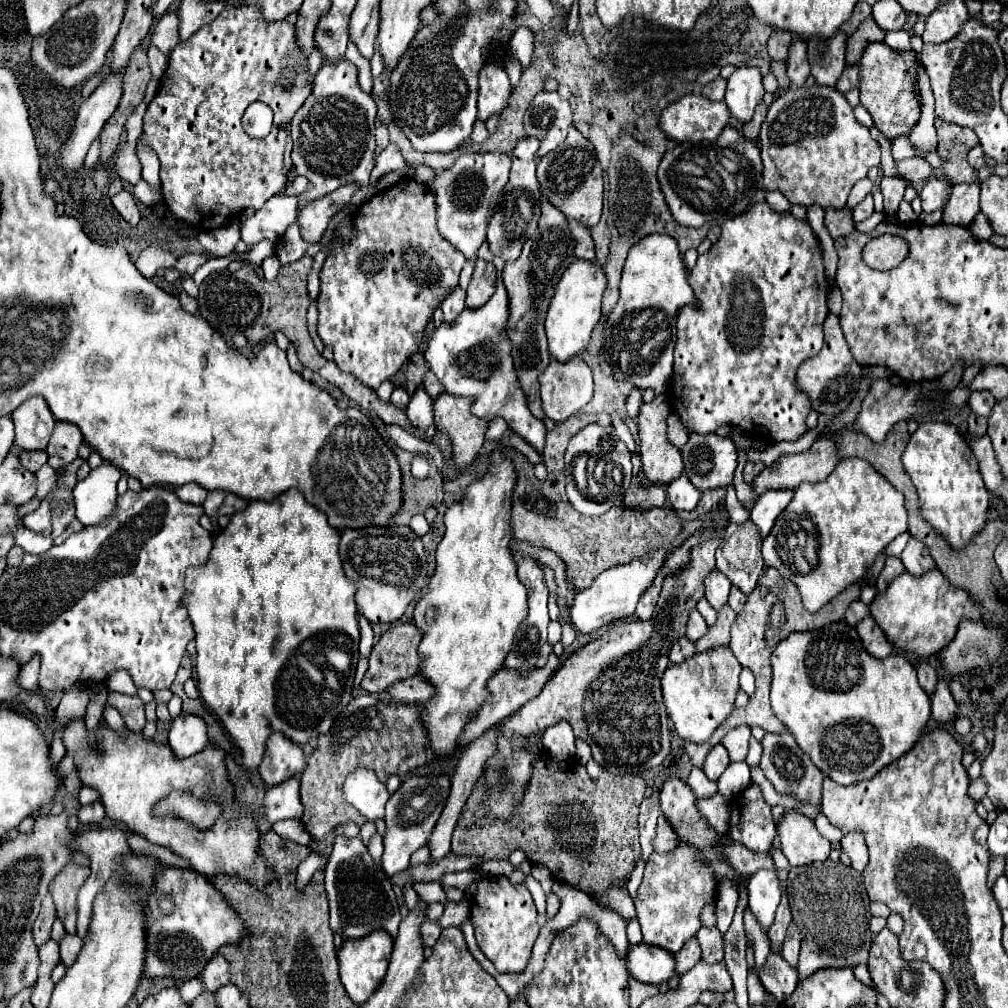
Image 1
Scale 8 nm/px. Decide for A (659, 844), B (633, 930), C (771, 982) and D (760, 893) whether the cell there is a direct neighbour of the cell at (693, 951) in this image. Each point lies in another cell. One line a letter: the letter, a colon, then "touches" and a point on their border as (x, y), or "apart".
A: apart
B: apart
C: apart
D: apart

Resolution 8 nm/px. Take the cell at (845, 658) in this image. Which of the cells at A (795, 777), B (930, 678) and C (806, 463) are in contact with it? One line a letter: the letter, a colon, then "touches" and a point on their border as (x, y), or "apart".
A: touches (804, 752)
B: touches (920, 683)
C: apart

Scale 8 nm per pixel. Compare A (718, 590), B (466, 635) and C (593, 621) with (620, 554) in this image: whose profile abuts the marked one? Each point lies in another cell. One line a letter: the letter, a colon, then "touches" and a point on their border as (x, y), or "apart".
A: apart
B: touches (513, 489)
C: touches (635, 558)

